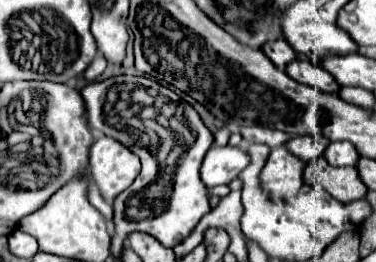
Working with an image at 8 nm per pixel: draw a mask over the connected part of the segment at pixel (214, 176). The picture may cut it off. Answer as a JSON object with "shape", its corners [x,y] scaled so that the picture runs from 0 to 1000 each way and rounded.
{"shape":[[[566,557],[535,634],[535,687],[551,718],[609,702],[668,618],[668,595],[641,557]]]}

